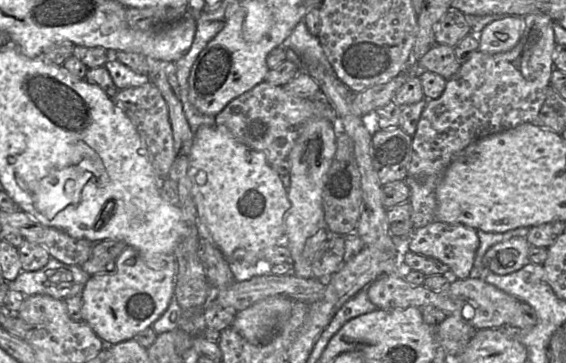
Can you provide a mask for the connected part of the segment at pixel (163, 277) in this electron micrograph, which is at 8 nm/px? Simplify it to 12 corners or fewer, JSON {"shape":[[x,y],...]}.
{"shape":[[127,246],[82,292],[82,321],[106,345],[165,312],[174,255]]}

